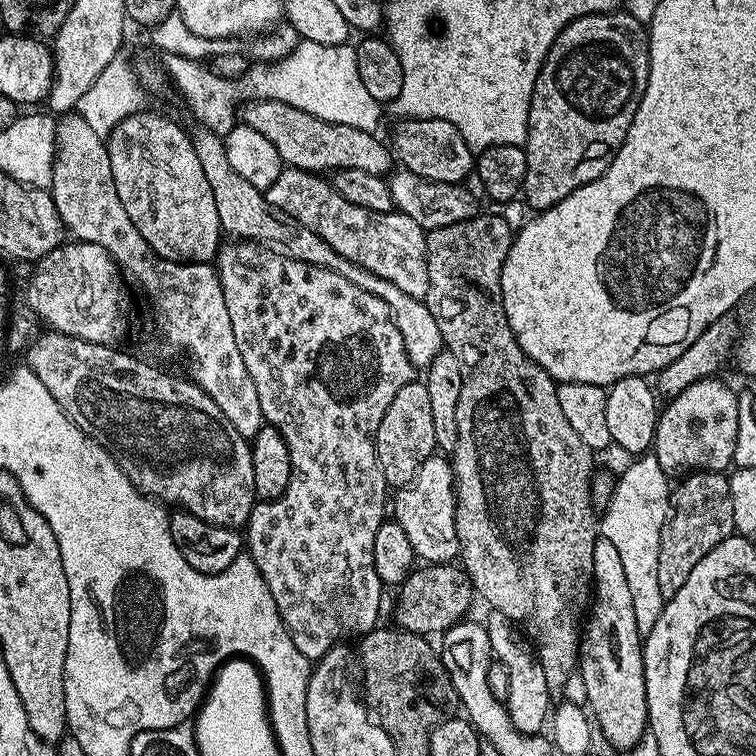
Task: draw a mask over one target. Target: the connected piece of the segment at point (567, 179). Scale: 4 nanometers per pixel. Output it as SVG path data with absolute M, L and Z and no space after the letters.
M625 10L592 12L589 16L579 16L576 20L571 20L560 31L554 46L550 46L542 70L534 82L534 94L530 98L530 114L528 115L528 137L522 145L526 154L526 178L522 189L522 200L525 200L532 210L543 210L562 202L562 198L566 198L574 190L594 182L594 178L598 178L606 170L606 166L610 166L610 162L614 162L618 150L626 142L626 134L630 130L630 126L634 122L634 114L642 102L642 94L646 90L647 81L648 29L644 22L632 17Z

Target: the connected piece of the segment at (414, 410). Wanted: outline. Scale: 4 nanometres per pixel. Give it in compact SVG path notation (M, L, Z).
M413 378L398 394L394 394L394 402L386 406L386 414L382 414L382 422L378 422L376 431L376 457L389 489L395 490L409 484L416 472L437 451L434 442L434 421L430 407L430 393L419 379Z

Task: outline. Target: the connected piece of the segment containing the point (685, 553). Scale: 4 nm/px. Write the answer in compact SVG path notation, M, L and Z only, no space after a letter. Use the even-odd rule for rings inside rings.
M693 472L671 489L670 511L660 532L658 542L658 586L667 602L682 590L690 570L718 546L727 536L736 532L734 502L730 498L728 476L724 472Z

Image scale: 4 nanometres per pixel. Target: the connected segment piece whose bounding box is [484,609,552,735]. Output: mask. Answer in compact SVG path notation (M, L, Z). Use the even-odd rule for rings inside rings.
M489 609L487 615L487 618L484 618L484 625L490 639L492 655L497 663L506 666L509 675L510 691L505 700L505 708L508 709L517 730L528 735L537 735L543 731L542 726L545 720L547 723L552 708L552 705L550 706L552 693L546 683L542 664L527 635L507 618L506 614Z

